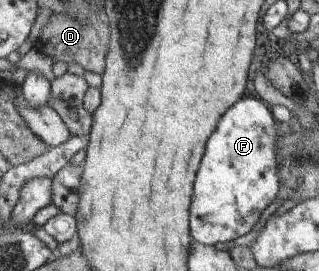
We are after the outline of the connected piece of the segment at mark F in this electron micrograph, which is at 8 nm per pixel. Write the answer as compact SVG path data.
M245 96L221 118L221 126L209 140L194 184L190 209L194 241L215 246L249 234L261 220L259 214L279 198L282 182L277 140L282 128L267 103L251 96Z

